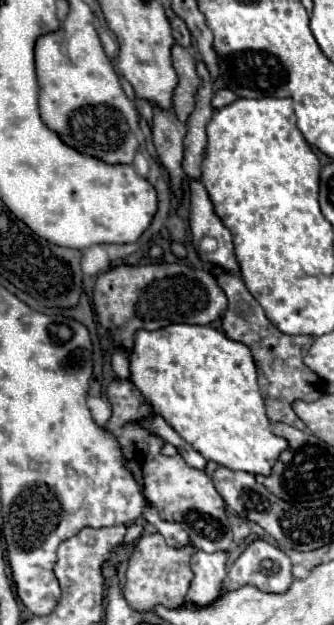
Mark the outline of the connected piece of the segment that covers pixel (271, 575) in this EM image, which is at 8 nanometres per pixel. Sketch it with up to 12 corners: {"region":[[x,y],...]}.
{"region":[[255,540],[233,562],[223,592],[243,584],[285,592],[289,556]]}

